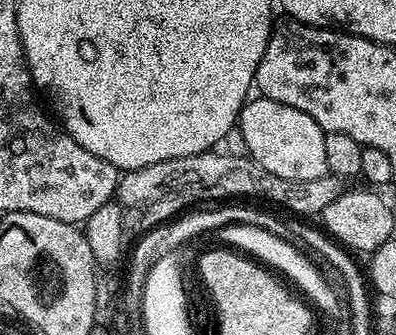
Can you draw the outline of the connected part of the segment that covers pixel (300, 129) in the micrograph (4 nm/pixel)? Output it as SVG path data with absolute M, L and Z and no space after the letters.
M261 98L247 99L238 115L237 131L242 131L242 144L245 151L264 170L280 174L280 178L320 178L327 175L328 162L324 155L326 133L304 110L296 110L284 102L272 102Z

